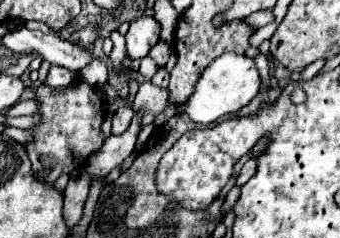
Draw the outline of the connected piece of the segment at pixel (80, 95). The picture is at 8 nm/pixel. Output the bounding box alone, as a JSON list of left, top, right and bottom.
[25,81,105,185]

